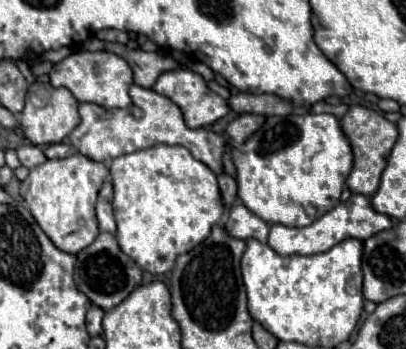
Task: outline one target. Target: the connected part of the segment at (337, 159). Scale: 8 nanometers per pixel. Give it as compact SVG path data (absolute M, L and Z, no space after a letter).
M330 113L268 117L260 131L246 143L232 147L232 161L238 169L238 197L252 213L260 215L270 225L282 223L288 227L306 227L340 201L344 181L352 171L352 147L342 133L338 119Z

